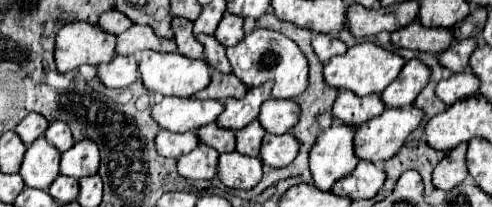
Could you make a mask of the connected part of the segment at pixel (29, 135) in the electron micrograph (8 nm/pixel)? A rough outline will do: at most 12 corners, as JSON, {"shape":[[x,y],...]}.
{"shape":[[32,112],[16,126],[16,134],[30,146],[46,132],[48,120]]}

